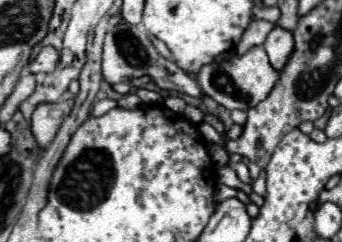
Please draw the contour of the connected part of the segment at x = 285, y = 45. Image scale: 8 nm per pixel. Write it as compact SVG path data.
M276 25L264 41L264 51L268 53L270 65L280 71L286 65L290 53L294 51L294 37L290 37L290 31Z

